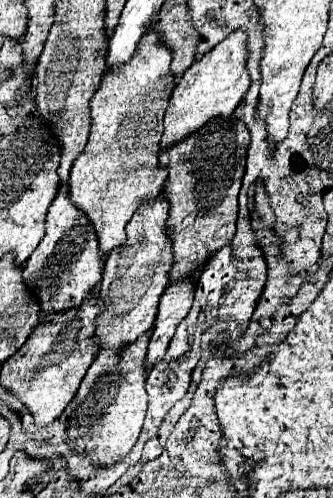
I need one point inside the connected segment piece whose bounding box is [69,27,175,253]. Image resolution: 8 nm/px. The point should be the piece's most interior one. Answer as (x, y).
(119, 168)

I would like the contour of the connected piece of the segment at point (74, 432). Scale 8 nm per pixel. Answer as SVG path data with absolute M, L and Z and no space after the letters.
M151 329L123 349L123 353L107 353L101 349L81 381L75 395L75 405L69 411L69 445L77 449L77 455L93 459L99 467L115 465L135 445L143 419L147 413L147 345Z

